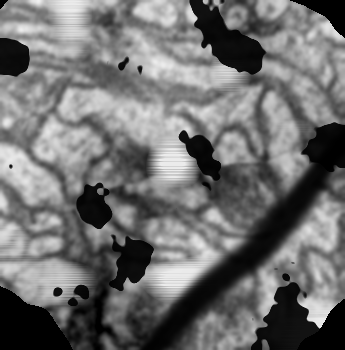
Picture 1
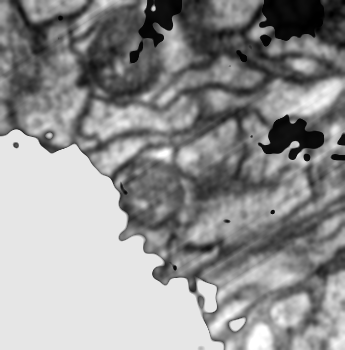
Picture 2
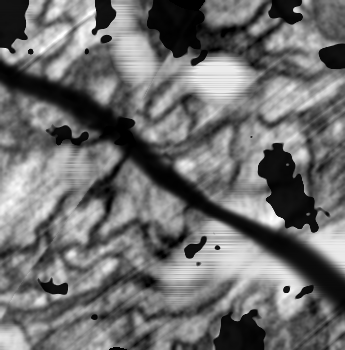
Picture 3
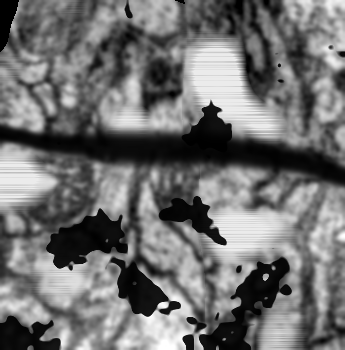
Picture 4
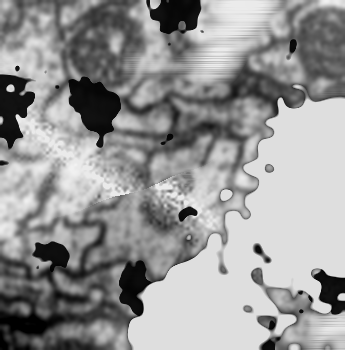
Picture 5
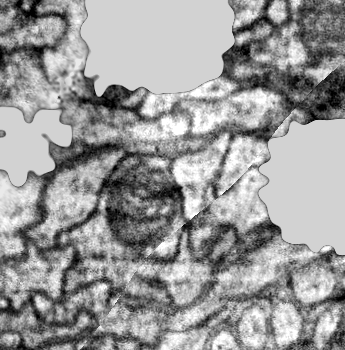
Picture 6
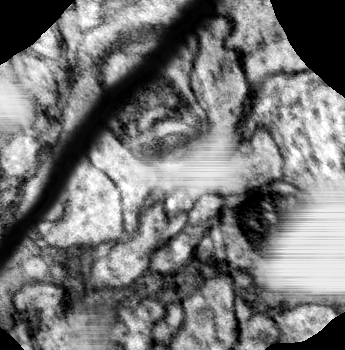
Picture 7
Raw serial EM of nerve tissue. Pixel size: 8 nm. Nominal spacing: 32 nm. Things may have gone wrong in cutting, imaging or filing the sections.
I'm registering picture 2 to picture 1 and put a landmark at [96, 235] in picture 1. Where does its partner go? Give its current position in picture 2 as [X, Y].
[231, 65]

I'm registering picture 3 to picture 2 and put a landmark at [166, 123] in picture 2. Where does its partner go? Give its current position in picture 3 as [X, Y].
[160, 134]

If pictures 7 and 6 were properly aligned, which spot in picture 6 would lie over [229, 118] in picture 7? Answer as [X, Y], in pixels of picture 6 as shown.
[82, 173]

